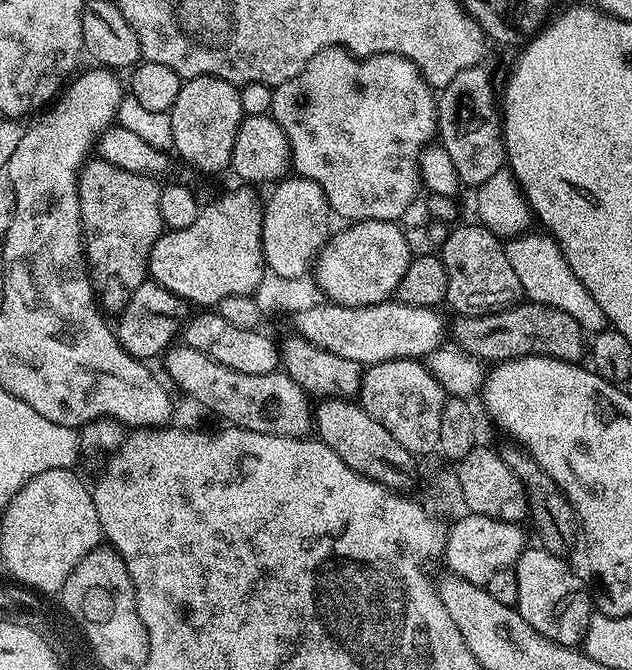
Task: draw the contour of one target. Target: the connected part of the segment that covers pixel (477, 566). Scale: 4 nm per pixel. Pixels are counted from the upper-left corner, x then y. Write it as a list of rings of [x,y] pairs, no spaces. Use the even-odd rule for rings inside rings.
[[[464,514],[464,517],[448,528],[448,541],[444,547],[443,563],[448,563],[448,572],[470,584],[483,585],[498,570],[513,567],[526,547],[523,527],[520,524],[502,522],[485,516]]]

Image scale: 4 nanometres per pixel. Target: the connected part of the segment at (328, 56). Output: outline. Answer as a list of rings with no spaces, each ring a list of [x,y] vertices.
[[[327,48],[305,66],[304,71],[286,82],[275,85],[272,94],[272,111],[270,113],[273,120],[282,126],[282,130],[288,139],[290,150],[292,151],[292,168],[295,175],[305,176],[308,180],[318,182],[328,199],[329,209],[336,212],[344,219],[344,222],[355,222],[357,220],[390,220],[399,221],[400,215],[411,206],[416,200],[416,191],[421,191],[420,182],[420,150],[422,146],[433,143],[437,135],[436,126],[436,100],[433,89],[429,88],[424,77],[419,70],[408,60],[401,56],[365,56],[363,58],[353,56],[352,53],[344,51],[343,48]]]

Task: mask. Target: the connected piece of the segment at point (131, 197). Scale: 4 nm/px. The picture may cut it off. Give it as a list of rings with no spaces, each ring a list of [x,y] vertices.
[[[99,158],[89,159],[80,171],[80,209],[82,210],[82,218],[84,219],[84,234],[86,240],[86,255],[88,257],[88,274],[92,278],[92,289],[96,292],[96,299],[109,313],[118,314],[126,306],[126,302],[130,302],[130,298],[134,298],[134,290],[138,290],[138,286],[142,286],[142,282],[149,279],[148,275],[148,259],[150,258],[150,250],[154,250],[154,242],[158,242],[158,238],[166,231],[162,222],[162,210],[158,210],[158,198],[160,197],[161,185],[155,184],[151,175],[143,176],[142,174],[130,174],[130,170],[122,170],[118,166],[114,166],[110,162]]]

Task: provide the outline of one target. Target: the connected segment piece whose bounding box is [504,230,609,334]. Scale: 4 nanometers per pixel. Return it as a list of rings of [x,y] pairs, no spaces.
[[[529,230],[511,237],[504,244],[506,259],[514,269],[518,282],[522,282],[523,295],[533,304],[554,306],[554,310],[562,310],[562,314],[570,314],[570,318],[574,318],[574,322],[578,322],[578,326],[583,328],[585,333],[595,334],[609,327],[602,306],[598,306],[594,294],[590,294],[590,290],[586,290],[586,286],[578,282],[574,270],[570,270],[570,262],[566,262],[556,241],[551,235],[540,232]]]

